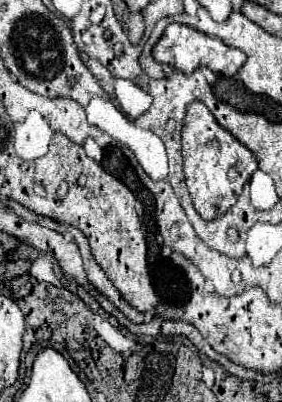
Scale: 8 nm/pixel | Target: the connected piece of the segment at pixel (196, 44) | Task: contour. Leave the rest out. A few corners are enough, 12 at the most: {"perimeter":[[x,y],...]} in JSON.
{"perimeter":[[171,23],[151,49],[185,75],[197,67],[233,77],[243,51]]}

